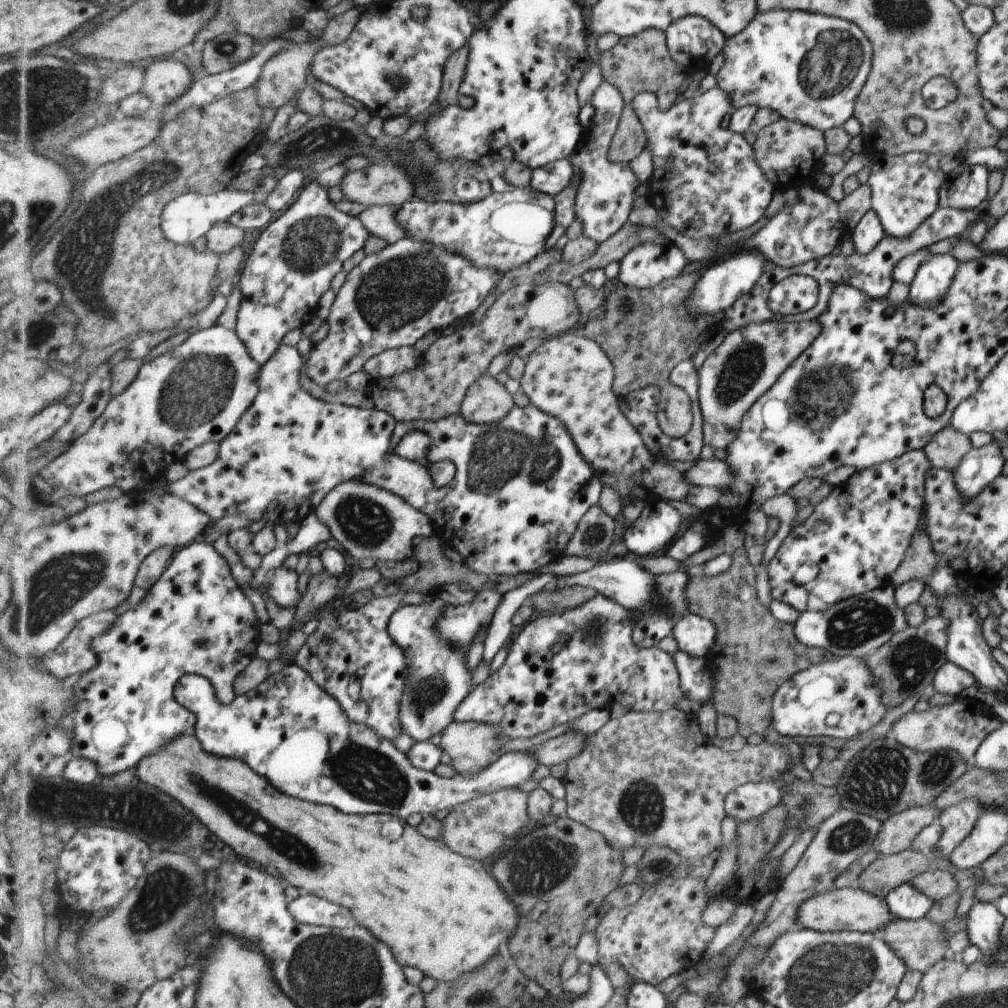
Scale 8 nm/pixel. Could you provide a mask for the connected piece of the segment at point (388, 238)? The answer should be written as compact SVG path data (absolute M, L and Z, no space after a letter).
M370 206L359 215L359 218L363 221L365 228L369 230L370 235L387 242L388 245L392 245L398 240L404 239L407 234L397 218L400 208Z

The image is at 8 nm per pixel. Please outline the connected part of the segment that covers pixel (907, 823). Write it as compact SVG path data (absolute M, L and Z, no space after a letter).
M932 803L925 807L900 810L881 823L881 830L871 848L883 857L909 849L917 833L937 820L939 815Z

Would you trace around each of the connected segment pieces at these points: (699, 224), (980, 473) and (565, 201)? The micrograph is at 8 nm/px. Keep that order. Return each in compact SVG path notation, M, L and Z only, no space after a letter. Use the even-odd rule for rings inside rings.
M719 87L696 94L683 100L666 111L660 109L655 93L642 92L635 98L637 111L648 134L647 144L653 156L653 175L651 177L652 204L659 210L659 216L665 223L689 237L717 236L717 234L737 233L754 225L766 212L774 192L774 186L763 174L754 158L754 150L741 133L737 134L719 125L731 112L731 99Z
M992 440L982 447L973 447L953 470L955 484L964 499L976 497L991 481L997 480L1003 468L999 442Z
M575 175L575 182L567 187L562 193L555 197L556 200L556 215L555 215L555 232L550 236L548 245L555 246L555 242L569 230L569 226L576 219L575 201L578 184L580 183L580 175Z

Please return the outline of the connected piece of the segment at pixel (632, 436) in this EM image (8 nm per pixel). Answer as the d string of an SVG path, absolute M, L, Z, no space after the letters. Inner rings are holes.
M567 331L565 334L544 341L530 354L527 362L526 373L521 382L522 390L529 398L529 402L543 410L544 413L560 418L568 426L586 461L602 478L603 484L607 484L619 492L623 504L628 504L626 496L645 498L651 486L659 488L659 494L655 495L659 496L659 499L663 497L684 501L685 493L691 486L683 482L683 473L671 468L666 459L657 459L653 456L643 440L642 434L633 426L626 414L623 414L622 398L616 395L614 391L616 382L614 362L595 339L582 334L582 331Z

